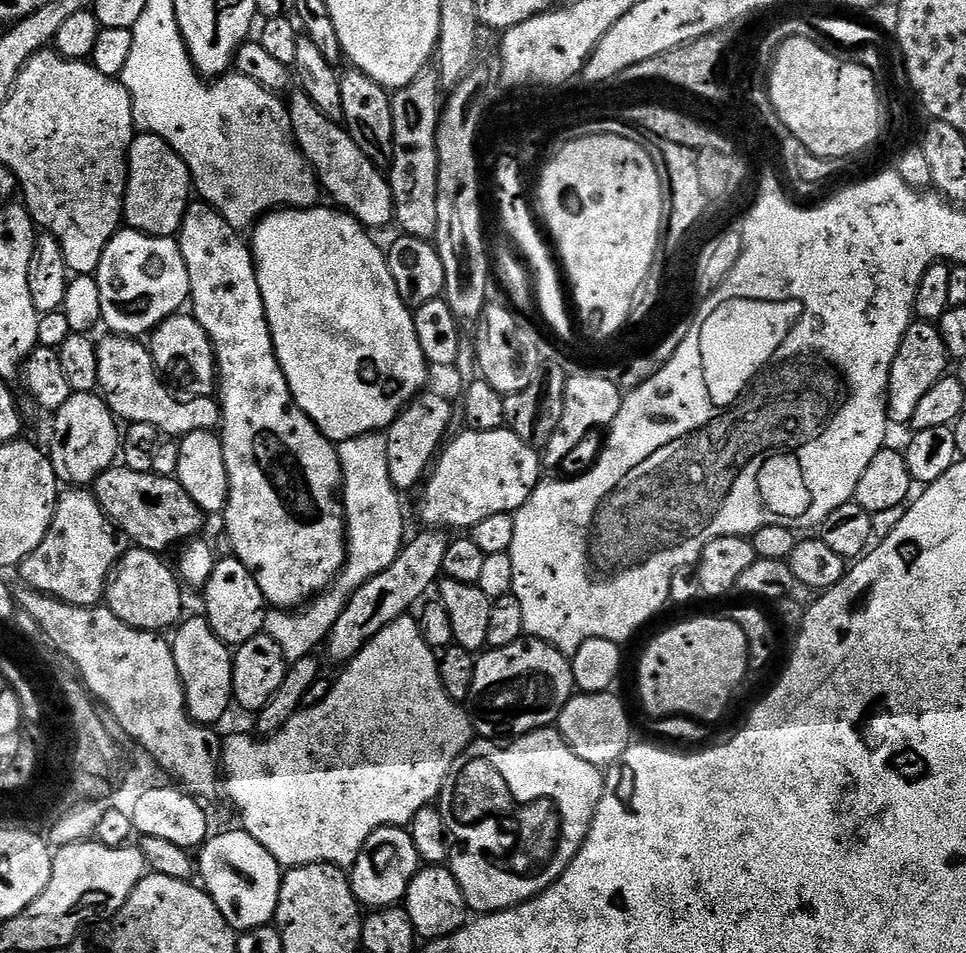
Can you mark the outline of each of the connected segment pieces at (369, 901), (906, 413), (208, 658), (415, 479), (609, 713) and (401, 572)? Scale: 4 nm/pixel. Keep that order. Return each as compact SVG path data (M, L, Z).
M407 827L379 828L366 838L356 863L350 869L352 889L365 909L390 908L399 905L407 896L410 882L421 867L418 846L414 846L414 838Z
M913 319L902 338L902 346L898 346L898 354L894 354L894 362L890 366L888 379L888 423L911 425L914 409L923 395L949 371L950 357L946 350L946 342L942 342L939 327L931 320Z
M197 614L189 618L187 617L173 633L175 636L172 637L171 645L175 666L178 667L184 699L192 720L198 724L214 726L225 716L229 706L232 706L234 656L227 644L213 634L206 616Z
M425 390L405 406L394 423L386 429L386 467L390 470L390 482L397 492L407 494L427 477L442 445L445 443L452 404L444 396Z
M588 692L585 696L572 695L560 712L558 731L560 737L570 746L570 750L578 754L578 758L583 758L601 770L607 770L616 764L634 740L632 720L628 717L623 702L608 692Z
M420 530L416 537L409 539L401 548L398 558L386 566L376 577L370 578L366 583L354 593L347 597L347 604L340 614L338 620L334 622L328 637L322 645L322 652L328 655L328 660L332 664L346 666L362 651L362 649L378 635L390 622L394 622L399 616L409 615L413 611L412 607L427 594L433 591L434 585L441 579L444 567L442 561L446 558L446 546L450 539L449 533L444 530Z

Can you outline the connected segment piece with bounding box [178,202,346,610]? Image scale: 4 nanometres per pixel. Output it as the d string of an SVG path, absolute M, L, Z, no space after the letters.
M203 202L189 203L185 216L182 218L178 239L182 258L186 262L186 274L190 276L190 315L195 318L206 330L216 351L216 374L218 377L218 403L220 406L220 422L218 435L220 445L224 448L224 461L228 475L228 501L222 513L224 519L224 532L228 535L228 544L231 555L250 570L254 582L258 582L258 590L262 590L265 601L276 610L295 610L306 605L313 597L333 587L334 581L344 568L346 557L346 525L344 522L344 506L342 503L342 477L340 475L340 453L333 441L326 439L320 428L313 420L300 409L296 399L292 397L290 386L286 382L286 374L276 357L274 342L270 334L270 326L266 318L266 310L262 302L262 294L256 278L256 263L252 261L251 247L246 243L237 229L226 222L214 209Z

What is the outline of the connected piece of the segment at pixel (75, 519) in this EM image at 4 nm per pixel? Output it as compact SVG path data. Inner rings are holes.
M72 486L57 495L56 513L50 522L50 530L46 534L46 538L42 538L42 542L38 542L38 550L31 552L19 564L19 579L23 583L29 584L34 590L44 592L55 600L90 608L103 601L104 587L108 576L112 572L112 567L120 560L125 551L126 544L121 533L110 523L108 515L102 510L95 495L83 487Z

